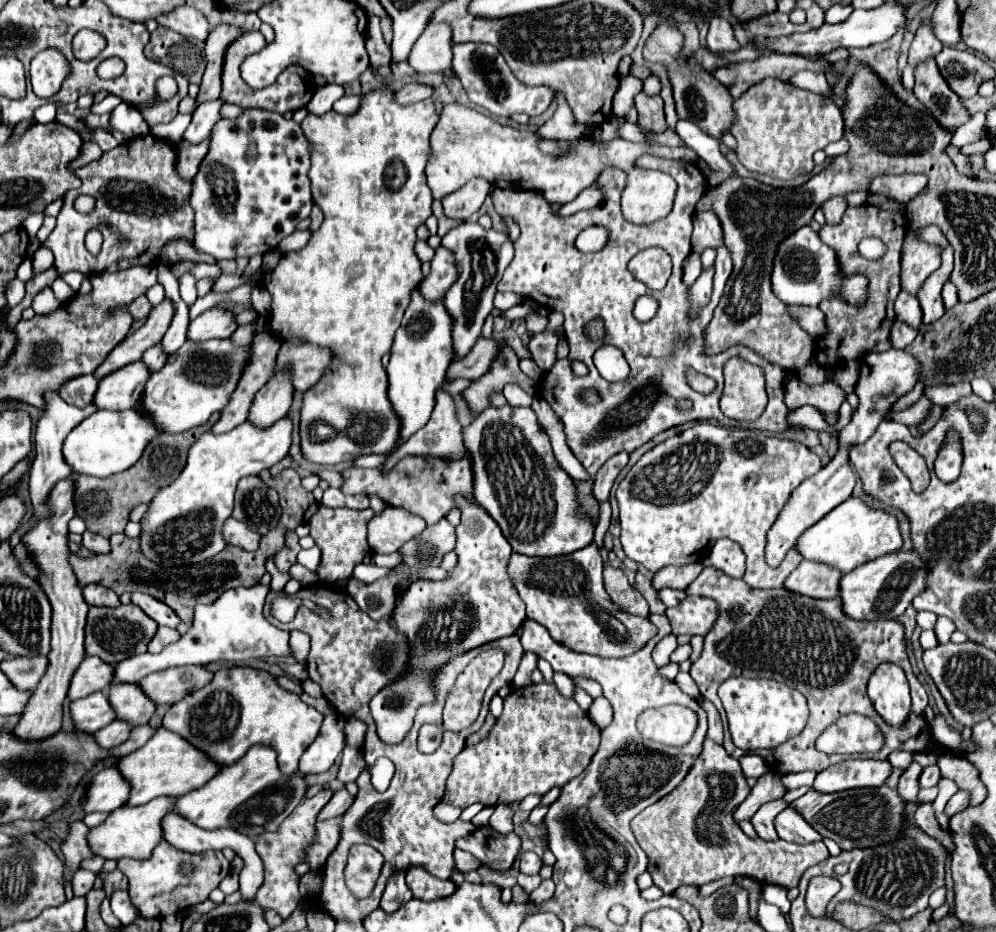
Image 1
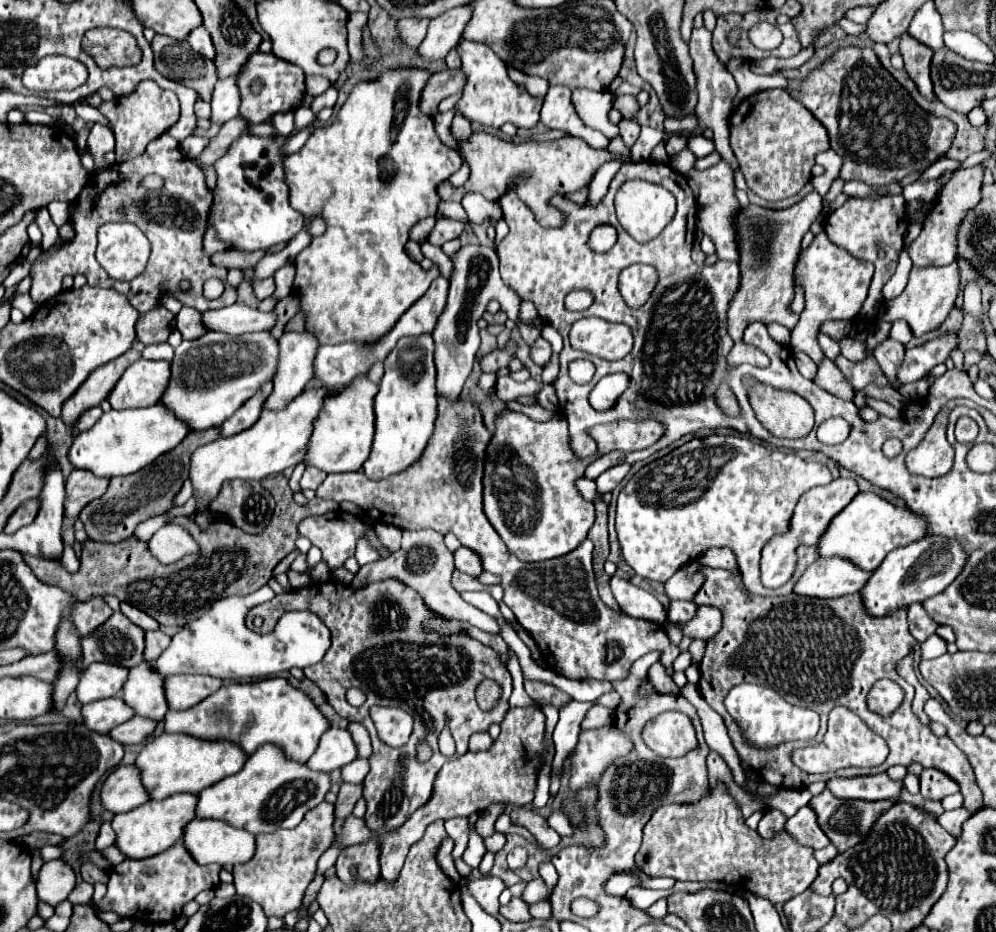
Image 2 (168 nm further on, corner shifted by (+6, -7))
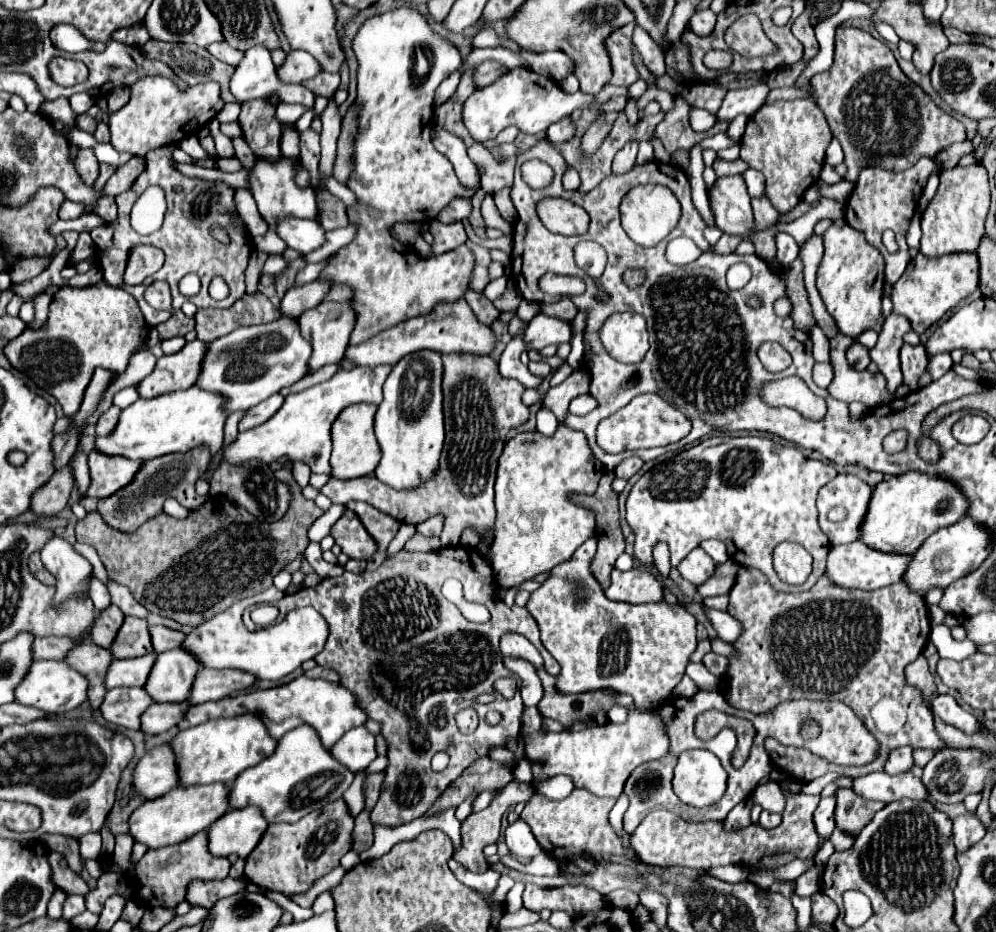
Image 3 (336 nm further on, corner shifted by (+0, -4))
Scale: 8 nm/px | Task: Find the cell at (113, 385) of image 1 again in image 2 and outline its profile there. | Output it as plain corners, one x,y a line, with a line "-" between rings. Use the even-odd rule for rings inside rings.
140,359
132,363
120,381
114,385
106,397
112,409
134,409
150,407
158,403
162,389
166,389
166,379
170,377
168,361
146,361

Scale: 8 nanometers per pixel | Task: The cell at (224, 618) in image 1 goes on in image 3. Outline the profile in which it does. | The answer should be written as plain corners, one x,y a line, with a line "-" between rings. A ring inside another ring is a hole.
274,586
264,590
262,594
256,594
252,598
246,598
244,602
236,602
228,610
216,614
212,620
200,624
194,628
192,634
186,636
184,648
192,650
196,658
200,658
200,664
204,668
238,668
244,672
254,674
260,680
280,680
294,672
304,660
314,658
324,648
324,642
328,638
328,624
324,618
312,610
312,608
298,608
292,610
284,622
262,628
262,630
246,630
242,622
242,612
248,606
270,602
270,598
282,598
284,594
278,592
-
292,616
292,624
290,624

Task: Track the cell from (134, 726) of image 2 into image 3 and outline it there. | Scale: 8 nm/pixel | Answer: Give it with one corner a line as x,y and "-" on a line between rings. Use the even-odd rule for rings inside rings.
156,702
142,714
142,730
146,734
162,734
168,728
176,726
180,718
184,718
186,710
192,704
184,702

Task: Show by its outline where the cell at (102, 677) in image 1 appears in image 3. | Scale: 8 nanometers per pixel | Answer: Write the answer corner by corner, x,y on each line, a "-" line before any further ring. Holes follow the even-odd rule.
156,652
130,660
114,660
106,674
106,688
110,690
116,686
144,686
154,662
156,662
-
126,682
134,682
134,684
126,684

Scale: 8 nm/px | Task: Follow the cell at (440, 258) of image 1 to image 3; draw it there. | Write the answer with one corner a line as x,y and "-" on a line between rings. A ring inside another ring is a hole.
464,298
460,302
452,302
452,306
436,306
432,314
412,318
408,322
402,322
400,326
394,326
392,330
384,330
370,338
368,342
362,342
360,346
350,346
344,354
346,360
358,364
358,366
378,366
378,364
396,364
406,354
418,352
418,350
434,350
434,352
470,352
470,354
490,354
496,348
496,334
492,326
486,326
478,322
476,314
468,306

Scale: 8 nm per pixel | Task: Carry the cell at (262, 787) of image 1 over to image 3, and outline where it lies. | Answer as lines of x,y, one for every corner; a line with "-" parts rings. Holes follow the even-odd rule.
298,726
278,740
272,756
254,768
244,770
230,788
230,806
258,806
268,822
298,822
304,814
318,810
326,802
340,798
352,784
354,774
336,762
328,748
322,746
312,726

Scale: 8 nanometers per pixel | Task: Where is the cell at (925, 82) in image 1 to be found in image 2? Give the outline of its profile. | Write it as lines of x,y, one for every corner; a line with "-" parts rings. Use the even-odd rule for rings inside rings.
904,33
900,37
900,55
904,57
904,69
908,77
916,83
922,97
928,101
934,101
936,95
932,89
932,79
930,79
930,59
934,51
926,49
924,45
918,45
918,41
912,41
912,37

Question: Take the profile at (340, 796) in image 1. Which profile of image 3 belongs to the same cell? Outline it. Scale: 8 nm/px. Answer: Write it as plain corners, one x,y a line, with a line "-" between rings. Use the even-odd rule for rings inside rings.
384,772
370,774
368,776
368,794
366,794
366,810
372,810
376,806
376,800
380,796
380,786
384,780

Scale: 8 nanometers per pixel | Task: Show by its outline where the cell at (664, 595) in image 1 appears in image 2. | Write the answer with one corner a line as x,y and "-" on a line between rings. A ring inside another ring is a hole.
670,601
670,607
666,609
668,621
672,623
684,623
694,617
696,605
692,601

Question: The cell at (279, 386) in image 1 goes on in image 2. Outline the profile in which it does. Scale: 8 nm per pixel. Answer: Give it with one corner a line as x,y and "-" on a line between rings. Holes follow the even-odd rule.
284,333
278,339
278,365
272,379
274,389
264,401
264,409
282,411
294,397
298,397
312,379
312,359
318,341
310,333

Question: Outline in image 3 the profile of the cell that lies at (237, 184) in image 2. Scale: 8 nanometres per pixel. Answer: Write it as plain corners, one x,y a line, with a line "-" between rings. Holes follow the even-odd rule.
288,218
288,220
280,220
276,230
278,236
300,254
310,254
320,246
324,246
326,242
326,230
316,220

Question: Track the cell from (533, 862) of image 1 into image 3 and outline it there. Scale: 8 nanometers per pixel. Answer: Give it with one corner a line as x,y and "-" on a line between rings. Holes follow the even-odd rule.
520,818
514,824
508,824
508,828
504,830
504,838
506,838
506,846
510,848
510,854
514,854
514,856
534,858
534,856
542,854
540,844
536,842
534,834
530,832
530,826

